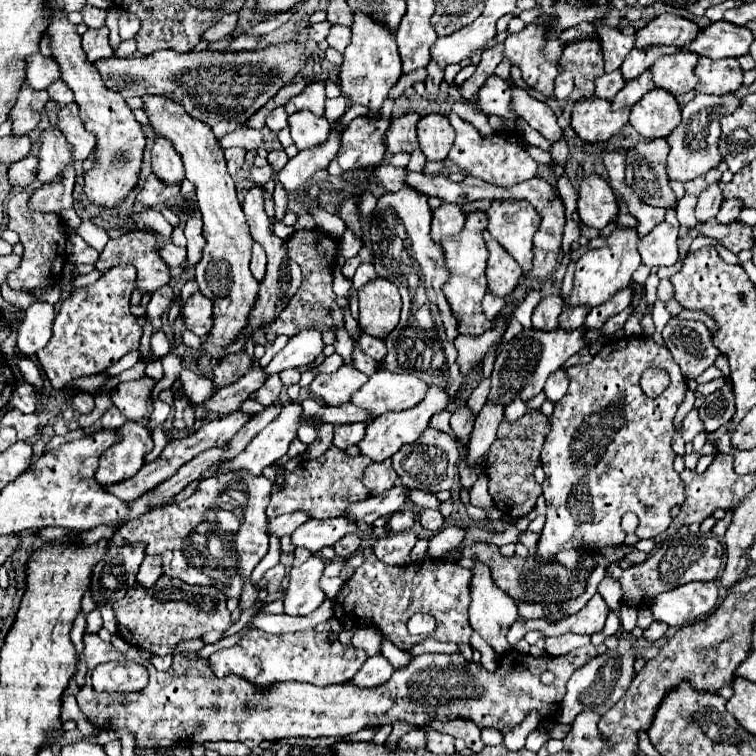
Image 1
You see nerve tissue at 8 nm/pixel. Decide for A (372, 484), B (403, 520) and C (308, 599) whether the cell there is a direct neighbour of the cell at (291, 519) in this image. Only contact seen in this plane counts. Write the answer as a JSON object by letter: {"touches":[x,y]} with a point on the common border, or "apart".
{"A":"apart","B":"apart","C":"apart"}

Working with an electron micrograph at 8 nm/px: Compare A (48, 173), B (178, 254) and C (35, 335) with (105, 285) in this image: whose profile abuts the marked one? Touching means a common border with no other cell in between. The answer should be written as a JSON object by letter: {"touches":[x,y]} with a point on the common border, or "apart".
{"A":"apart","B":"apart","C":{"touches":[51,334]}}

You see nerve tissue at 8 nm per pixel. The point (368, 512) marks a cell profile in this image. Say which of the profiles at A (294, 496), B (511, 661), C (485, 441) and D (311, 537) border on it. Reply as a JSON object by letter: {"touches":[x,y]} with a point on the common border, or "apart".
{"A":{"touches":[353,503]},"B":"apart","C":"apart","D":{"touches":[349,520]}}

